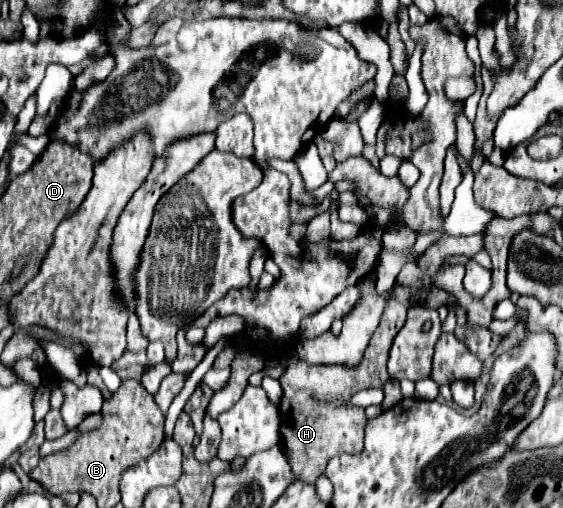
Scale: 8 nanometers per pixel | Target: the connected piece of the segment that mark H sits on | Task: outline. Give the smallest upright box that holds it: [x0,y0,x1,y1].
[278,302,406,484]

